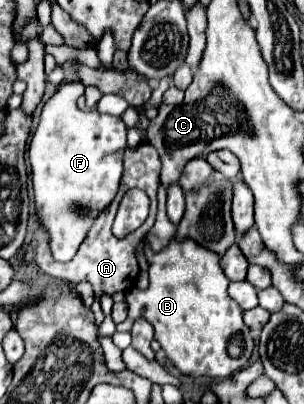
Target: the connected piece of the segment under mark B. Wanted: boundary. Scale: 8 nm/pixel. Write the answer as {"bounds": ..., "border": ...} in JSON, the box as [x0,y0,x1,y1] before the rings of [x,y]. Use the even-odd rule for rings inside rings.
{"bounds":[117,237,254,379],"border":[[[176,237],[158,253],[146,243],[144,255],[150,265],[150,285],[146,291],[126,293],[128,317],[117,326],[119,332],[129,332],[134,321],[144,317],[154,327],[154,339],[184,375],[224,379],[244,369],[254,341],[248,325],[242,321],[240,305],[228,295],[230,279],[220,267],[220,257],[192,239],[180,241]],[[232,349],[240,353],[232,355]]]}

